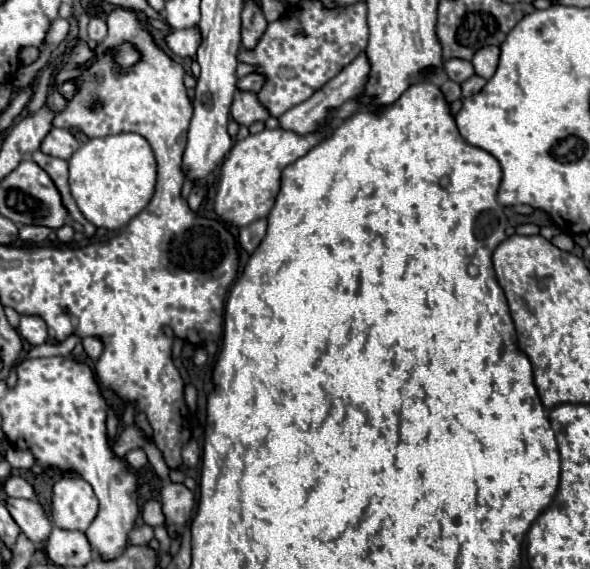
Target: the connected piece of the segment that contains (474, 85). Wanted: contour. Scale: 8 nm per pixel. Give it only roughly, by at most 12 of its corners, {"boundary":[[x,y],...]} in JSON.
{"boundary":[[471,76],[461,84],[463,96],[477,94],[485,78]]}

